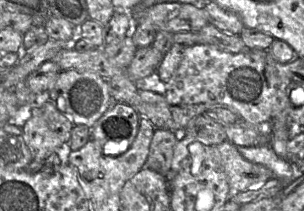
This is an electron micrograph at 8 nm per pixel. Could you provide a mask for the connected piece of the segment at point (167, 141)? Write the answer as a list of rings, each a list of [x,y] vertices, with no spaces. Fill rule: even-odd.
[[[155,129],[149,147],[146,167],[166,177],[172,164],[174,149],[180,133],[172,130]]]

